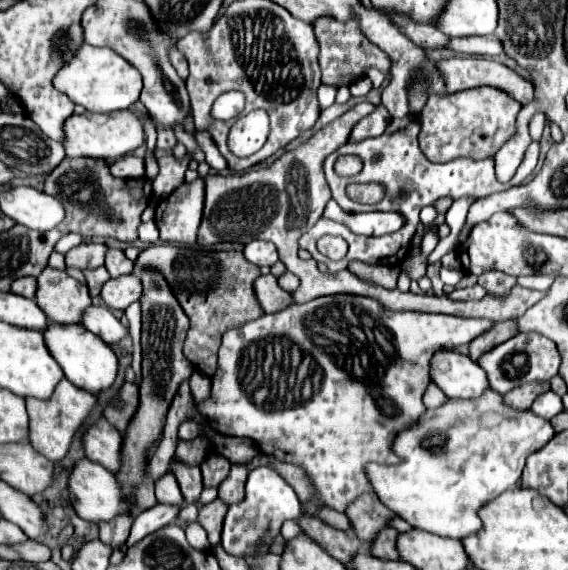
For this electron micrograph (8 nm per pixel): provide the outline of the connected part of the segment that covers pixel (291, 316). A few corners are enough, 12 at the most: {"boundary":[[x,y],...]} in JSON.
{"boundary":[[322,296],[222,336],[210,428],[344,512],[492,322]]}

